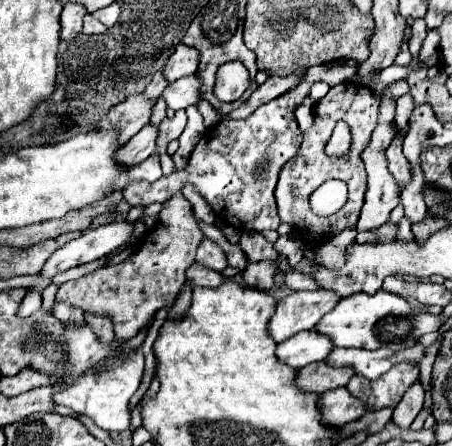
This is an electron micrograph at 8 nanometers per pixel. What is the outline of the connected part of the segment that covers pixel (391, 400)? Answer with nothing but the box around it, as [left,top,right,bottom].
[347,364,419,411]

